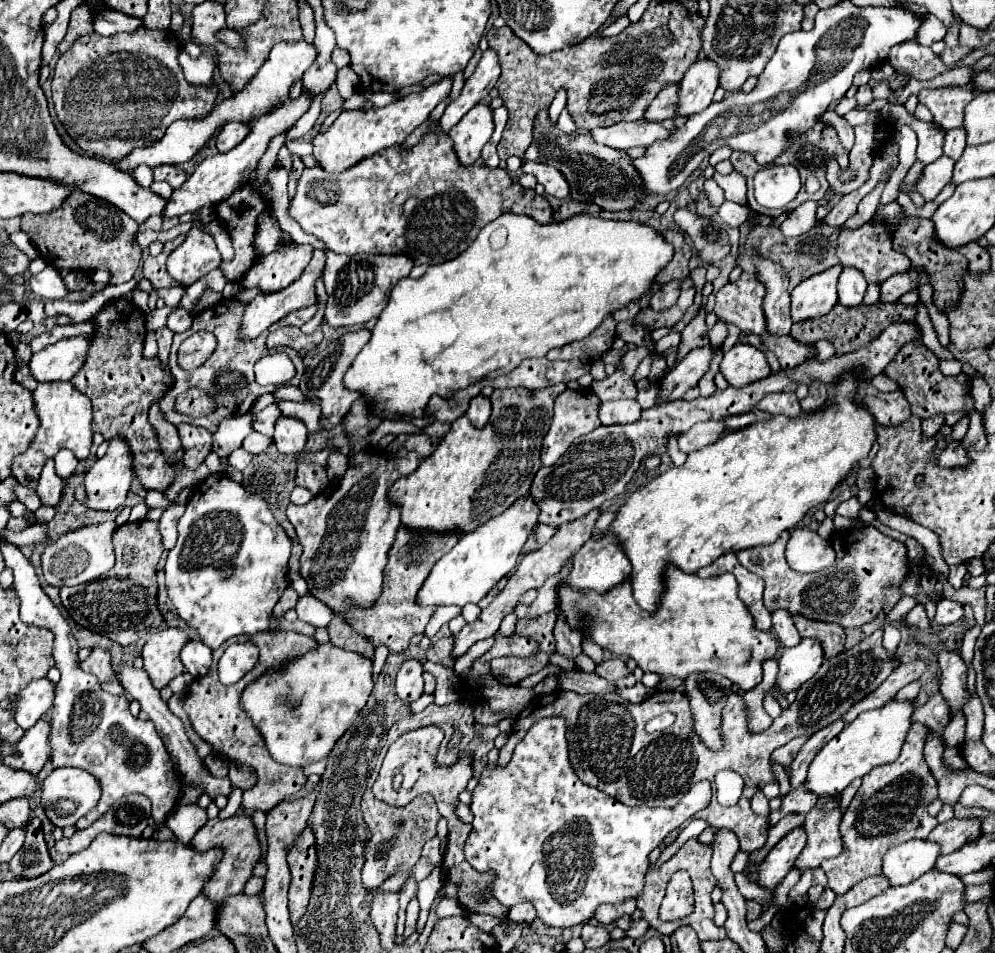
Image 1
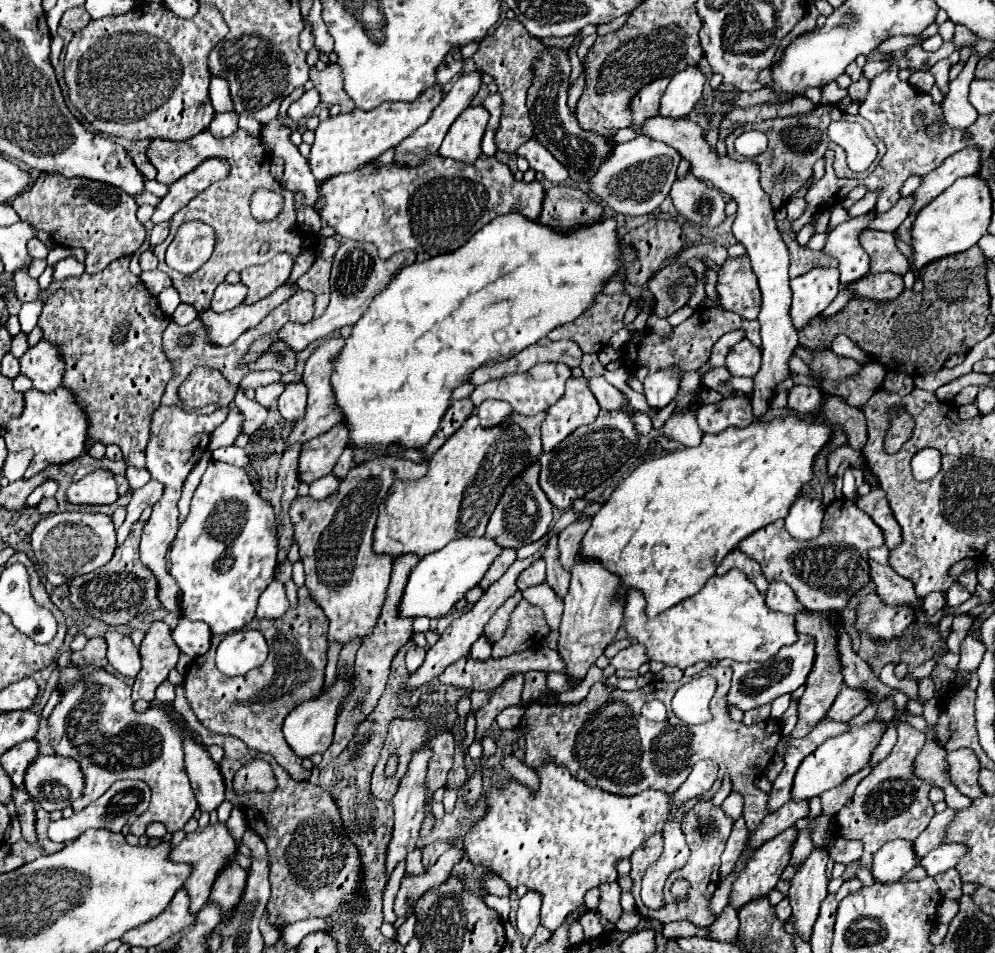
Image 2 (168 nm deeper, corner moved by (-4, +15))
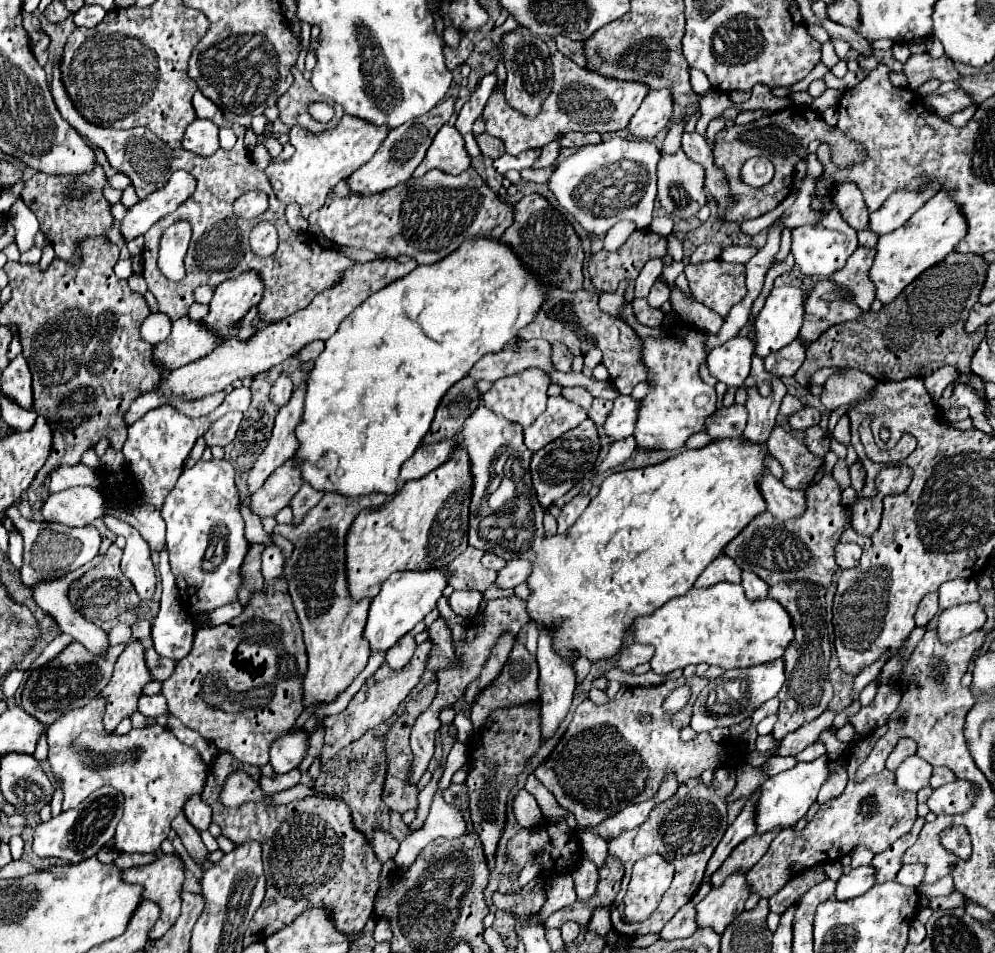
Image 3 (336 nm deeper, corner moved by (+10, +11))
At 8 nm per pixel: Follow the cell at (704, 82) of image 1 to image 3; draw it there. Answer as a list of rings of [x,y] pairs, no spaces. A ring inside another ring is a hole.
[[[654,89],[628,121],[628,133],[636,139],[656,137],[672,117],[672,95],[668,89]]]

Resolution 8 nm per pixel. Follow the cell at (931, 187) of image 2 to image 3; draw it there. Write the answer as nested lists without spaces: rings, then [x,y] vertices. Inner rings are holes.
[[[924,185],[920,193],[908,189],[892,193],[878,211],[870,213],[870,221],[868,221],[870,231],[876,235],[886,235],[902,227],[904,221],[910,219],[914,211],[918,211],[928,199],[932,199],[938,193],[938,189],[940,189],[938,185]]]

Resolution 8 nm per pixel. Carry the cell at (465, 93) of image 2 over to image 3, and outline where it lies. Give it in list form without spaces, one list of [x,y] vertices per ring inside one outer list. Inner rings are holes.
[[[454,97],[444,99],[442,103],[438,103],[430,113],[426,113],[424,117],[420,117],[416,123],[408,121],[406,125],[400,125],[396,129],[392,129],[388,133],[388,137],[382,141],[380,149],[374,153],[374,157],[362,165],[360,169],[356,169],[350,177],[348,177],[348,185],[350,185],[350,193],[352,195],[374,195],[374,193],[382,193],[386,189],[392,189],[404,181],[408,181],[414,173],[414,169],[420,165],[420,161],[426,155],[426,149],[430,147],[434,135],[440,131],[442,125],[448,123],[450,115],[454,113]]]

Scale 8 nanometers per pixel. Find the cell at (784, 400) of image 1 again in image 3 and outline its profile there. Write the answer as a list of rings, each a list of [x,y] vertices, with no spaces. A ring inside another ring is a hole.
[[[804,407],[804,409],[798,411],[796,415],[792,415],[792,417],[788,419],[788,423],[790,423],[792,429],[802,429],[802,431],[804,431],[804,429],[820,423],[820,413],[818,413],[818,409],[814,409],[814,407]]]

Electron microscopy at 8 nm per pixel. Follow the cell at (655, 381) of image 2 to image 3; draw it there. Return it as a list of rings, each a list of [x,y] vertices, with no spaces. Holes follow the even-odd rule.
[[[618,395],[614,401],[614,407],[604,423],[606,437],[610,443],[616,443],[620,439],[626,439],[632,435],[636,417],[638,417],[638,401],[634,401],[630,395]]]

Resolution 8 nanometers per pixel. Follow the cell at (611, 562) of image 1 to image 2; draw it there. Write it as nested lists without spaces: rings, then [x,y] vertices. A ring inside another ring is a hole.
[[[578,557],[572,567],[570,591],[564,597],[564,613],[560,623],[560,655],[566,661],[568,677],[582,679],[590,665],[604,653],[612,643],[622,623],[622,601],[620,599],[620,577],[608,573],[608,569],[596,559]]]

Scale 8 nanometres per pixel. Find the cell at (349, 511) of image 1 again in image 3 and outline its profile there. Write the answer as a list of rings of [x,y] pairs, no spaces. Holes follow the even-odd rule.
[[[326,493],[298,527],[276,525],[274,529],[274,533],[280,533],[294,543],[292,557],[284,565],[284,579],[288,581],[288,593],[294,601],[308,649],[308,671],[302,681],[304,709],[318,703],[334,703],[336,697],[348,689],[348,685],[368,663],[370,647],[362,637],[362,631],[366,625],[370,599],[356,603],[348,593],[344,545],[354,517],[364,507],[382,505],[388,499],[390,497],[378,493],[366,497],[342,497],[338,493]]]

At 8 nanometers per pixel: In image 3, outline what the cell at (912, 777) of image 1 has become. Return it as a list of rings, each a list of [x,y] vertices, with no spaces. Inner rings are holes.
[[[886,725],[878,727],[870,735],[858,741],[848,753],[848,785],[842,795],[820,805],[818,813],[802,831],[786,829],[776,835],[770,843],[766,855],[746,873],[746,883],[750,893],[760,895],[762,899],[770,899],[776,895],[796,873],[824,863],[834,863],[848,855],[856,845],[866,845],[874,853],[882,853],[896,839],[908,833],[916,821],[916,795],[910,791],[902,791],[896,787],[896,777],[892,771],[882,771],[878,775],[870,775],[864,783],[854,783],[854,773],[858,765],[868,757],[876,741],[886,733]]]

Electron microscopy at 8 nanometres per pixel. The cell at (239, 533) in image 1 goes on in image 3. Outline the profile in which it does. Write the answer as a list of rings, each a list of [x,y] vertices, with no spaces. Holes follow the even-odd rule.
[[[200,459],[194,467],[184,469],[160,513],[166,521],[170,565],[178,581],[184,609],[192,617],[198,617],[208,615],[216,607],[234,603],[240,587],[240,565],[248,553],[248,543],[232,465],[216,459]]]

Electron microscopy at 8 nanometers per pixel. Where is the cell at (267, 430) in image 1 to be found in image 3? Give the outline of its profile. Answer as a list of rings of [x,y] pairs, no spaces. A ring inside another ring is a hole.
[[[230,411],[226,413],[224,417],[220,417],[204,435],[206,439],[206,445],[208,447],[224,447],[228,445],[234,437],[236,437],[236,431],[238,431],[238,425],[242,421],[242,413],[240,411]]]

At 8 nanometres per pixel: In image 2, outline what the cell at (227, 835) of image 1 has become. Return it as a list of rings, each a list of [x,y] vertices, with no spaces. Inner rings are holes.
[[[222,821],[210,823],[206,827],[198,827],[196,831],[188,833],[180,845],[176,845],[172,849],[172,861],[184,861],[184,863],[192,863],[194,865],[194,871],[188,877],[186,885],[184,885],[184,889],[188,891],[190,901],[192,901],[190,903],[192,905],[192,913],[198,913],[208,903],[210,889],[212,889],[216,877],[220,875],[220,871],[226,865],[236,861],[236,857],[238,857],[238,841],[232,837],[232,833],[228,831],[226,823],[222,823]]]

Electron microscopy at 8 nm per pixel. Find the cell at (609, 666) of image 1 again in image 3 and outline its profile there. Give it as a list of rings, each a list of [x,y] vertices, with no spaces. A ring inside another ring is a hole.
[[[634,643],[626,649],[622,649],[620,653],[620,663],[618,667],[624,671],[632,671],[636,665],[640,663],[648,663],[654,655],[654,647],[652,645],[642,645],[642,643]]]

